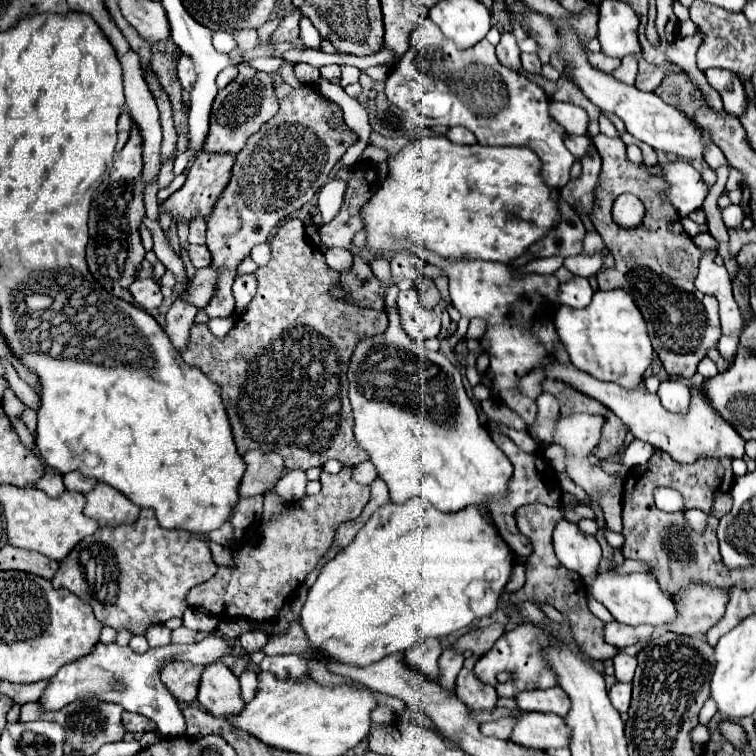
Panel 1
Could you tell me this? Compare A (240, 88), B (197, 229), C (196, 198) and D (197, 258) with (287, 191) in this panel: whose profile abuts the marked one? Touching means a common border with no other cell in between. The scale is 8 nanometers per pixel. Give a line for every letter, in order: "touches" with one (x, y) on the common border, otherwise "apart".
A: touches (260, 127)
B: touches (206, 231)
C: touches (225, 187)
D: touches (209, 253)

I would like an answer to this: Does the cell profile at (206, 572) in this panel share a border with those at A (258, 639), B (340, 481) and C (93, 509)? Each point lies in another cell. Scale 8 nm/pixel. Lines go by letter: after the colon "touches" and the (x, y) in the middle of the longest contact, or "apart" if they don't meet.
A: apart
B: touches (197, 585)
C: touches (123, 524)

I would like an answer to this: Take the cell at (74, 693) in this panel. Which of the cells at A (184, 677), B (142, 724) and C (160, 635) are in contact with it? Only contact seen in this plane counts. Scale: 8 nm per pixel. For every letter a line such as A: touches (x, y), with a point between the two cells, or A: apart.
A: touches (165, 665)
B: touches (144, 716)
C: touches (160, 646)

